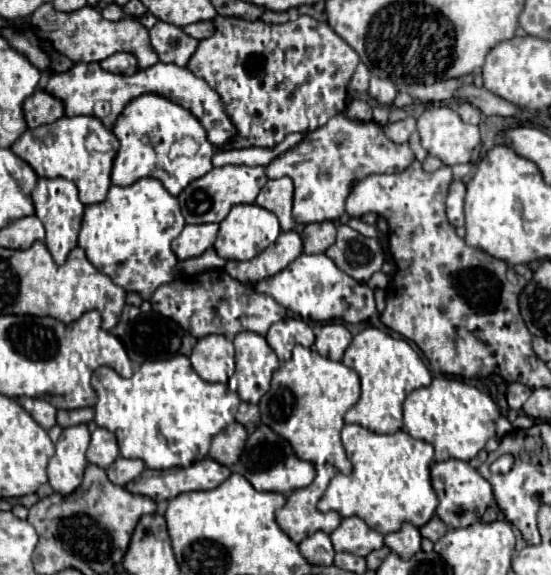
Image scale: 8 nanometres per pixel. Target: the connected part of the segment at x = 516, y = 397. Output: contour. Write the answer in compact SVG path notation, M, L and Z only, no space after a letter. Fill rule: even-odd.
M510 383L506 399L508 399L508 405L512 409L522 409L522 405L528 399L528 395L530 395L530 389L526 385L522 385L522 383Z

